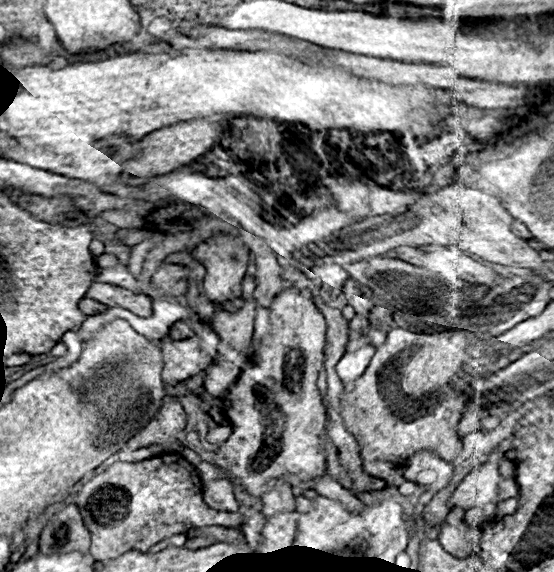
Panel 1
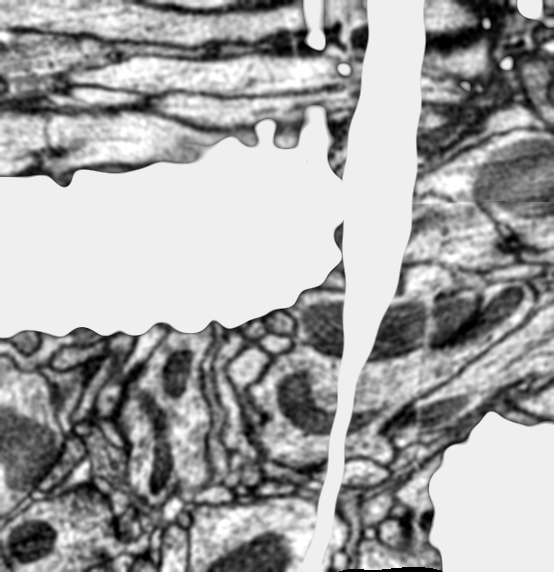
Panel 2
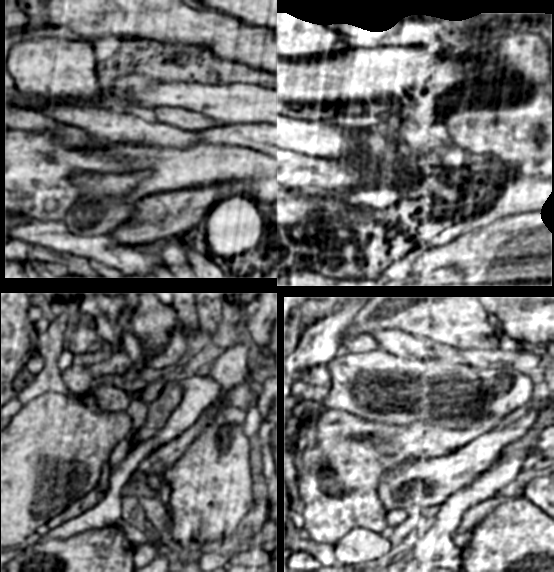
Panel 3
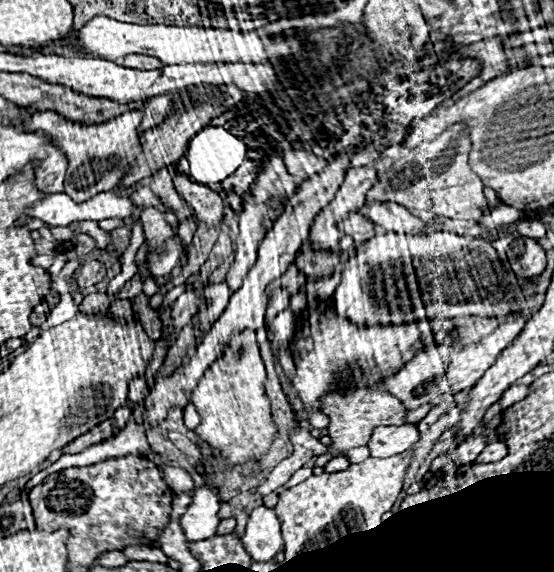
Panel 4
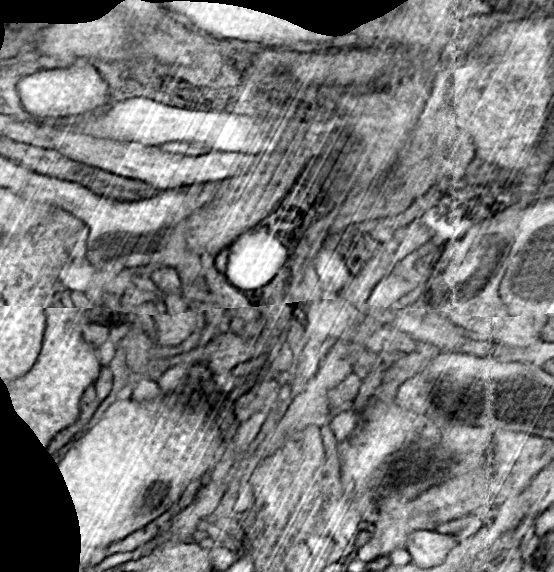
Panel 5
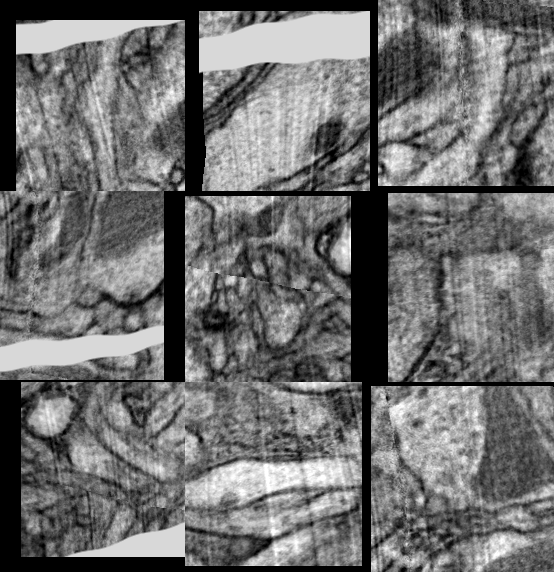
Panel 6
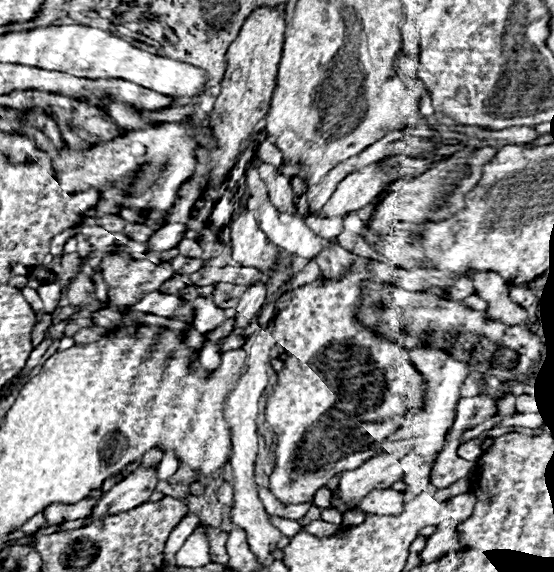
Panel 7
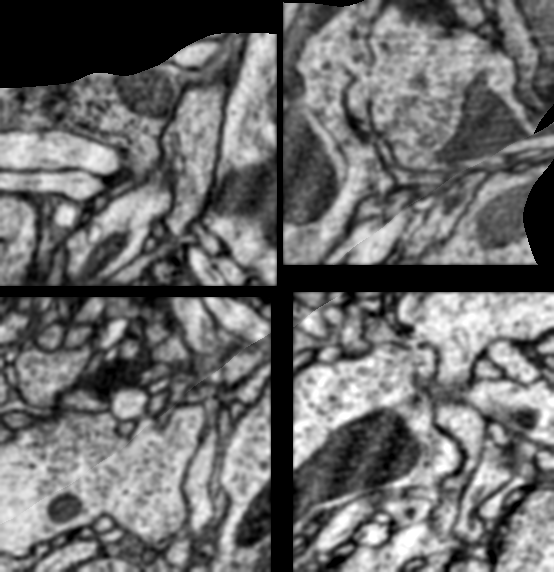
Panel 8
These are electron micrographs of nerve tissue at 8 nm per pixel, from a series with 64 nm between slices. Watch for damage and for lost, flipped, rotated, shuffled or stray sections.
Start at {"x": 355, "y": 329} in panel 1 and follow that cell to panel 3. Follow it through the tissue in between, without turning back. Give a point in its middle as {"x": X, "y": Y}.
{"x": 305, "y": 393}

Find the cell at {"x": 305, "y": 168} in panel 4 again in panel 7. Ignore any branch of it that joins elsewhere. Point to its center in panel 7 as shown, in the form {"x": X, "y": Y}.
{"x": 279, "y": 191}

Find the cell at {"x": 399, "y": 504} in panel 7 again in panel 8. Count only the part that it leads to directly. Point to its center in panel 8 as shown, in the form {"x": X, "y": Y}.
{"x": 371, "y": 534}

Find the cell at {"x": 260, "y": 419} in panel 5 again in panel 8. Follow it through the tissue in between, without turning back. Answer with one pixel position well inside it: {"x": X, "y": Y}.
{"x": 129, "y": 403}

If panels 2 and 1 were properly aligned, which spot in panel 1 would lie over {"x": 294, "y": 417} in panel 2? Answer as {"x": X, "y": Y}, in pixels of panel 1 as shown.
{"x": 387, "y": 407}

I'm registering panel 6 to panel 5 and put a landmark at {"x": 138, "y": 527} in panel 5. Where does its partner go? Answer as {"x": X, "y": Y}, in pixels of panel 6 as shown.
{"x": 302, "y": 168}

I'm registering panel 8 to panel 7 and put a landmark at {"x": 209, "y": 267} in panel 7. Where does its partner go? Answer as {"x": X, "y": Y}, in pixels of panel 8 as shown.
{"x": 152, "y": 363}

